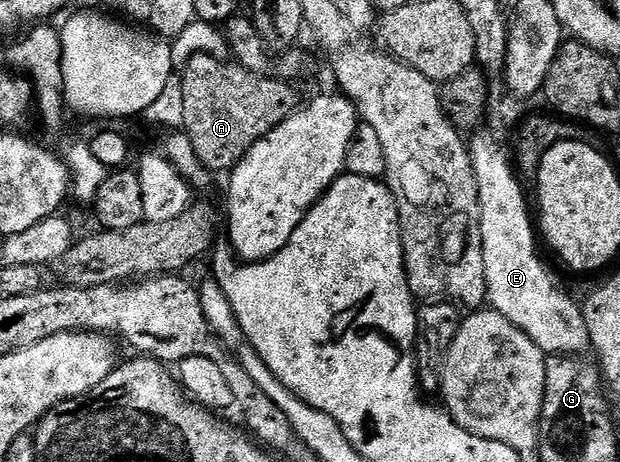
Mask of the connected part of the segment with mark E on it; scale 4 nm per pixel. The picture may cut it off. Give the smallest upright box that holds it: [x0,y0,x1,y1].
[470,133,590,356]

